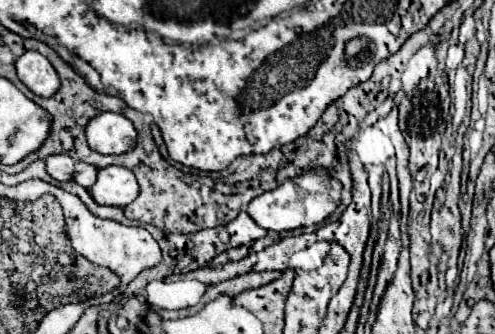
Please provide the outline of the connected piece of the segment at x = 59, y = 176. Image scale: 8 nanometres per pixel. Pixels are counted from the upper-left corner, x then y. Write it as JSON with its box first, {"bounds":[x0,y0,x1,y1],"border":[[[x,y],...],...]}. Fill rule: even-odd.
{"bounds":[46,154,74,182],"border":[[[58,154],[58,156],[48,156],[46,160],[46,172],[60,182],[72,180],[74,174],[74,160],[68,154]]]}

